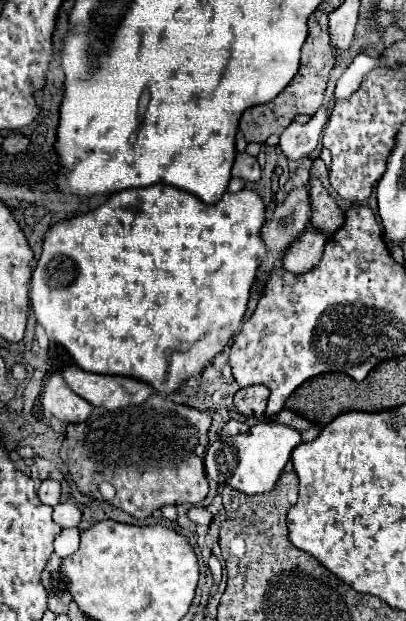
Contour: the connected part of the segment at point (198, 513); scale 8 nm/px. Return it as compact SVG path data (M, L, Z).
M192 507L192 509L188 511L188 517L190 517L190 520L194 521L194 523L198 523L198 525L208 525L208 523L212 521L212 515L210 515L204 507Z

